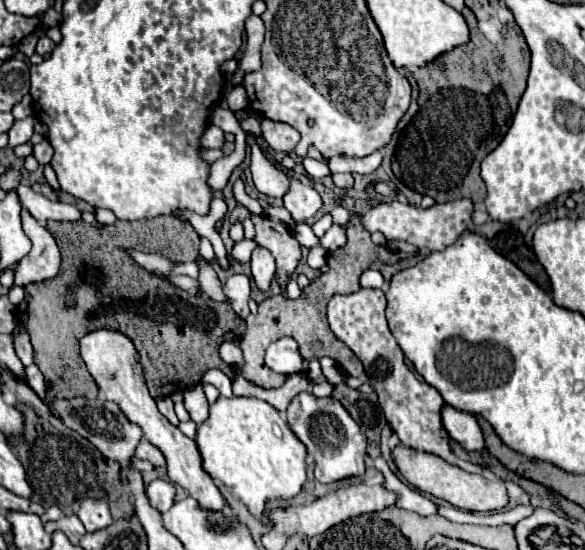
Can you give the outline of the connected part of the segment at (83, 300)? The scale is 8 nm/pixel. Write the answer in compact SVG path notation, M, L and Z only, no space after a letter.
M157 216L139 222L117 222L113 226L105 226L105 238L101 238L99 230L93 226L91 230L51 230L51 232L63 254L61 270L55 278L45 282L35 282L25 288L27 318L19 318L19 322L23 324L27 322L25 328L31 338L33 360L49 384L45 398L77 398L77 396L97 398L99 388L95 386L95 380L91 378L91 374L85 368L85 362L79 356L79 338L83 338L83 334L89 334L91 330L101 330L101 328L119 330L121 334L127 334L127 338L131 338L131 342L139 352L143 374L153 398L169 396L173 392L181 392L197 384L201 374L209 368L219 368L229 378L235 378L235 368L231 368L219 358L219 344L225 340L235 340L235 342L241 340L245 324L237 328L239 320L233 326L231 320L225 320L227 318L223 316L225 312L205 312L205 300L189 292L183 292L181 288L173 286L165 276L147 272L129 256L129 250L139 250L139 252L161 254L171 262L193 262L199 256L199 234L193 230L189 222L181 222L177 216Z

